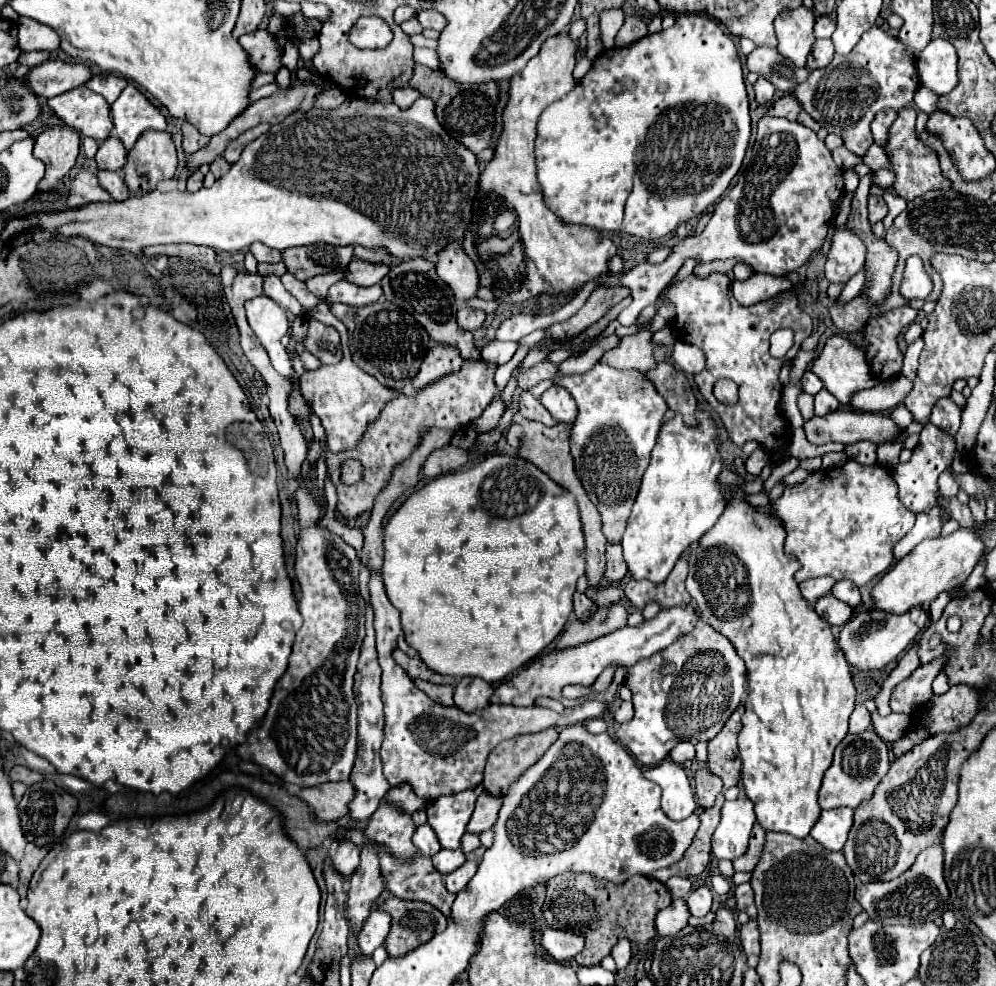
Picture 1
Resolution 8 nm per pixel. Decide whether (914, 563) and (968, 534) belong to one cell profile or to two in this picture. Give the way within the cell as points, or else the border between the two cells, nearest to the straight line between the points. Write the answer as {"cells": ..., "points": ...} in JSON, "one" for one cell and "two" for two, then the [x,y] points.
{"cells":"one","points":[[921,564]]}

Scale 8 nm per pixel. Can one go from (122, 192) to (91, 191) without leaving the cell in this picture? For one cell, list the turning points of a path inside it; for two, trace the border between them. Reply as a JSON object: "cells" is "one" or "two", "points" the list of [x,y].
{"cells":"two","points":[[96,171],[100,187],[102,187],[102,189],[105,189],[112,196],[113,200]]}

